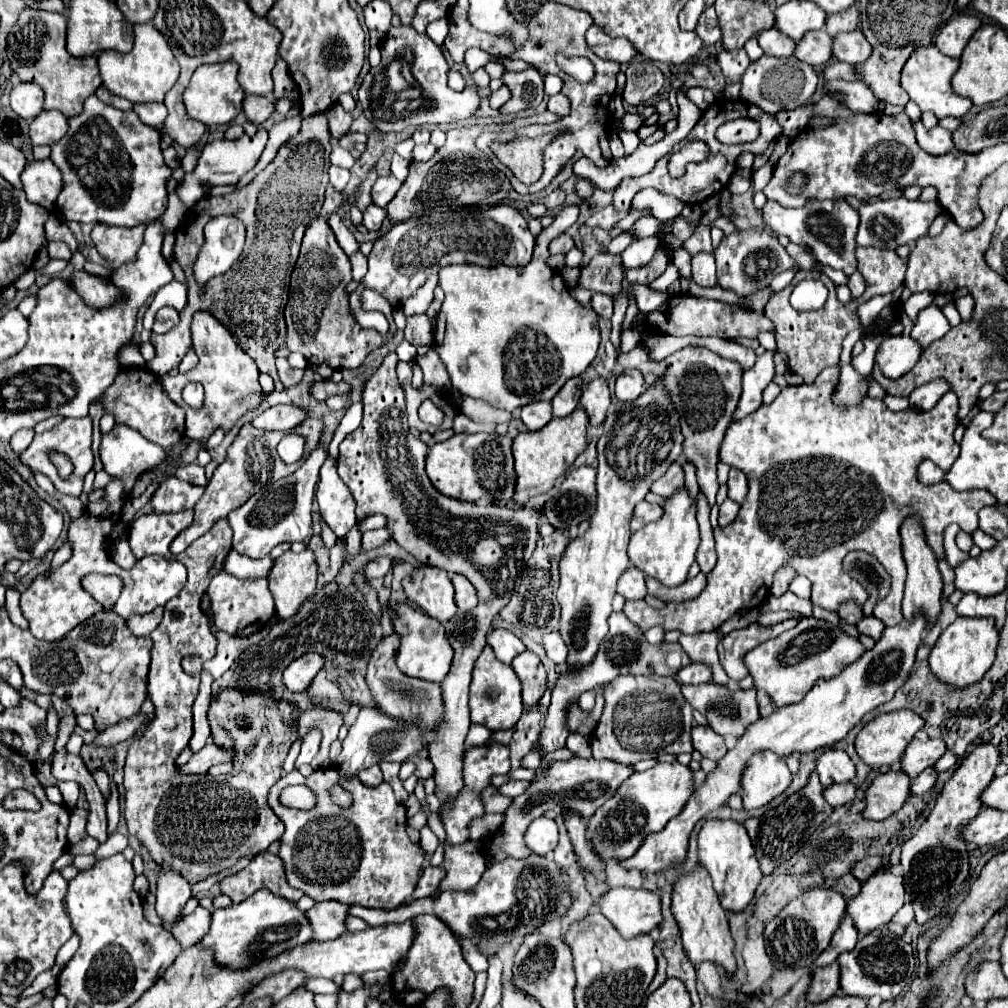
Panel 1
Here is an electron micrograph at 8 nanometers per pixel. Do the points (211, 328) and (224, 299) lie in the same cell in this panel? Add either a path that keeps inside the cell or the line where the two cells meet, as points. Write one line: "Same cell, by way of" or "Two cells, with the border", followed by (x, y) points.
Two cells, with the border (192, 349), (190, 327), (193, 316), (200, 311), (210, 312), (223, 326), (228, 328), (237, 344), (254, 360), (260, 373)

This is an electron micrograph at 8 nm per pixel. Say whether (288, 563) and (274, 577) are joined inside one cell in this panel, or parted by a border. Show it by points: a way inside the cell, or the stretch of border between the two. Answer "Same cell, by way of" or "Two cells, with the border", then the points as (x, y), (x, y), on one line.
Same cell, by way of (282, 570)

